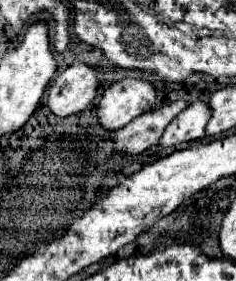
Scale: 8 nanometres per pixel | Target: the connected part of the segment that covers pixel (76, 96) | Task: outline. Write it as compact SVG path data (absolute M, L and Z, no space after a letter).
M71 64L67 66L51 84L47 106L53 114L65 118L85 110L99 86L99 72L87 64Z

